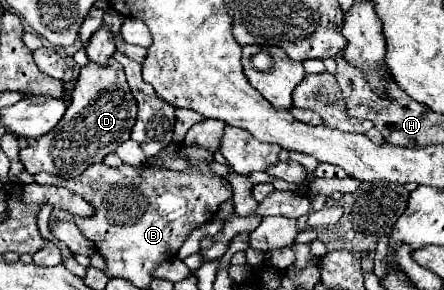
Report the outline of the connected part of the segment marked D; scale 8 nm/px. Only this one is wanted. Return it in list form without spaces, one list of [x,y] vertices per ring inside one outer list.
[[[111,60],[109,66],[97,66],[89,62],[81,68],[79,80],[71,94],[67,112],[59,124],[47,132],[47,136],[37,138],[35,146],[21,150],[21,162],[29,174],[47,172],[59,178],[77,178],[91,164],[103,162],[103,158],[123,140],[131,136],[137,118],[137,102],[127,86],[125,74],[121,74],[121,64]]]

